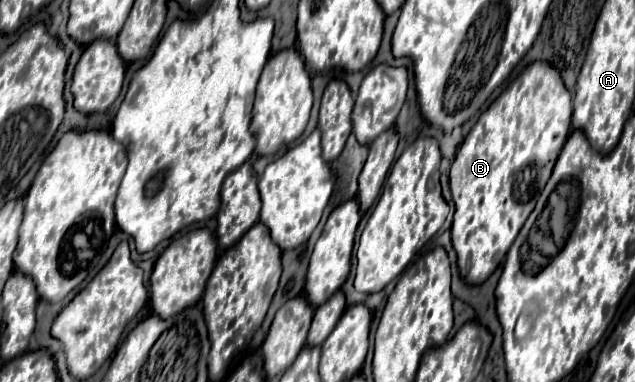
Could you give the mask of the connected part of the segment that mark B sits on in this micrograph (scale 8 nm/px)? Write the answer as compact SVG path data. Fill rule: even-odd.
M534 61L492 101L466 135L450 169L450 191L456 205L452 245L466 283L482 283L504 261L506 251L536 203L534 199L526 203L514 199L516 173L528 165L538 165L538 171L552 171L554 159L558 159L570 133L570 117L572 99L560 71L544 61Z

